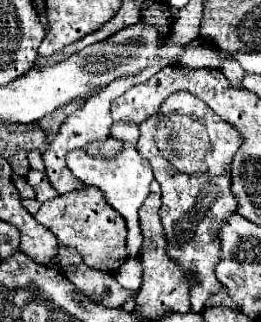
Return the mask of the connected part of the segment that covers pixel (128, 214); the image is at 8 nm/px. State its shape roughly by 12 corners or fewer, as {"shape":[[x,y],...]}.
{"shape":[[136,148],[116,158],[68,152],[68,168],[104,192],[128,226],[126,252],[138,256],[138,208],[154,180]]}

